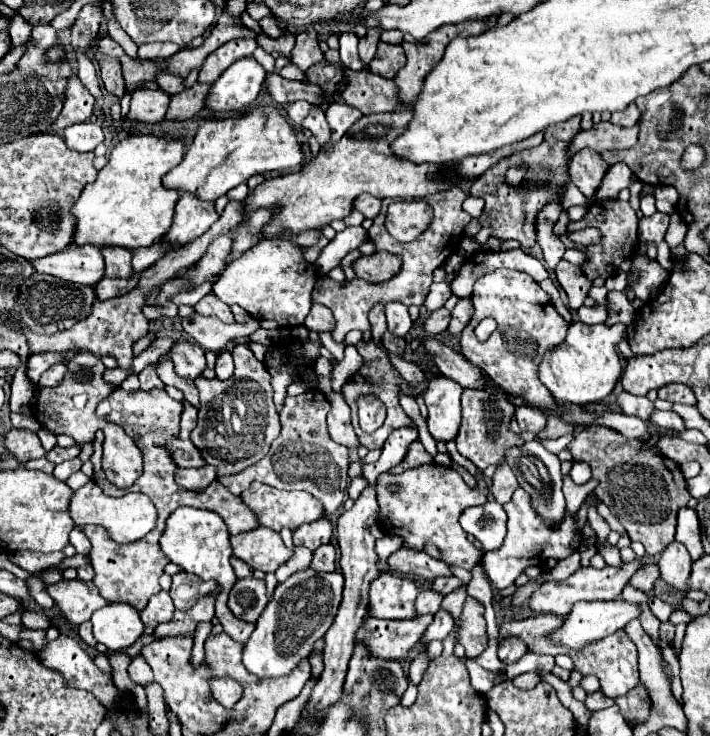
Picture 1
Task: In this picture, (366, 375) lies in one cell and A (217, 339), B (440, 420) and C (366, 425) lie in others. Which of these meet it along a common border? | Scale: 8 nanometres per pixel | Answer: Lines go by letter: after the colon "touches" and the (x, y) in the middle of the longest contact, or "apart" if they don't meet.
A: apart
B: touches (426, 387)
C: touches (381, 402)

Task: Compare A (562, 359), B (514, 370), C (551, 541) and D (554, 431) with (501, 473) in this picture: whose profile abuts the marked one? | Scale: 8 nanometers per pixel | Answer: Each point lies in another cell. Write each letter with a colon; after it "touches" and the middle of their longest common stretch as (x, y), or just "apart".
A: apart
B: apart
C: touches (511, 496)
D: apart

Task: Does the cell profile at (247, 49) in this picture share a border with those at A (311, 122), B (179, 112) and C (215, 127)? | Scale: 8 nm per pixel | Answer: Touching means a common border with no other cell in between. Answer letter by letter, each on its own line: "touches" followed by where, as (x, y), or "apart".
A: apart
B: touches (204, 82)
C: apart

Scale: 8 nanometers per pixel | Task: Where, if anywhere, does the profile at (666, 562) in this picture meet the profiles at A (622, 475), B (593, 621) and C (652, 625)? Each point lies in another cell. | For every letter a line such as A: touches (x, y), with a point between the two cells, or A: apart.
A: touches (667, 546)
B: apart
C: apart

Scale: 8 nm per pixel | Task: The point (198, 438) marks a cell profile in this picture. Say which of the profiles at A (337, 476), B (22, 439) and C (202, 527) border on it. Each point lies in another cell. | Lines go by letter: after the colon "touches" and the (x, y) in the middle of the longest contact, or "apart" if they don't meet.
A: touches (260, 458)
B: apart
C: apart

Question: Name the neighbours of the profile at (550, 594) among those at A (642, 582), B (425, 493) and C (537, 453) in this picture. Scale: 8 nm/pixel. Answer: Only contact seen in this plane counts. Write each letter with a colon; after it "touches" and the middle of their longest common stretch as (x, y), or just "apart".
A: touches (635, 573)
B: apart
C: apart

